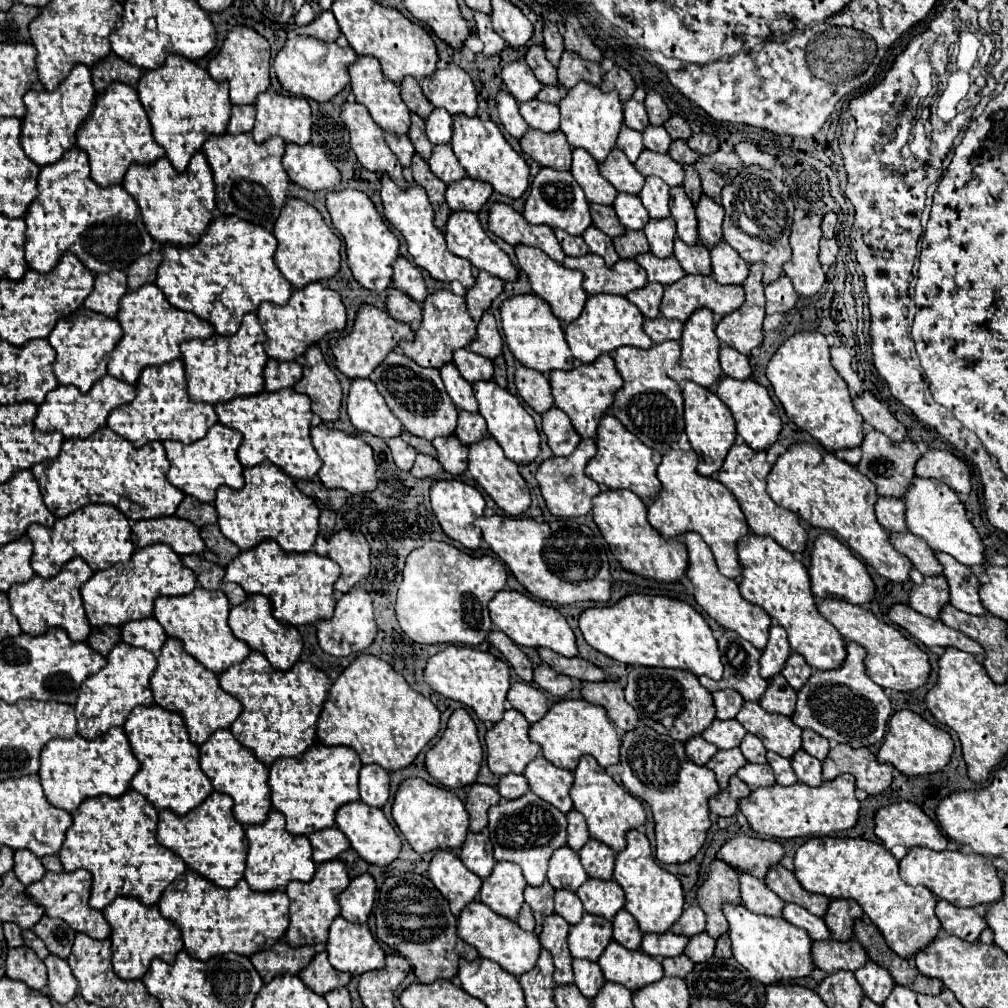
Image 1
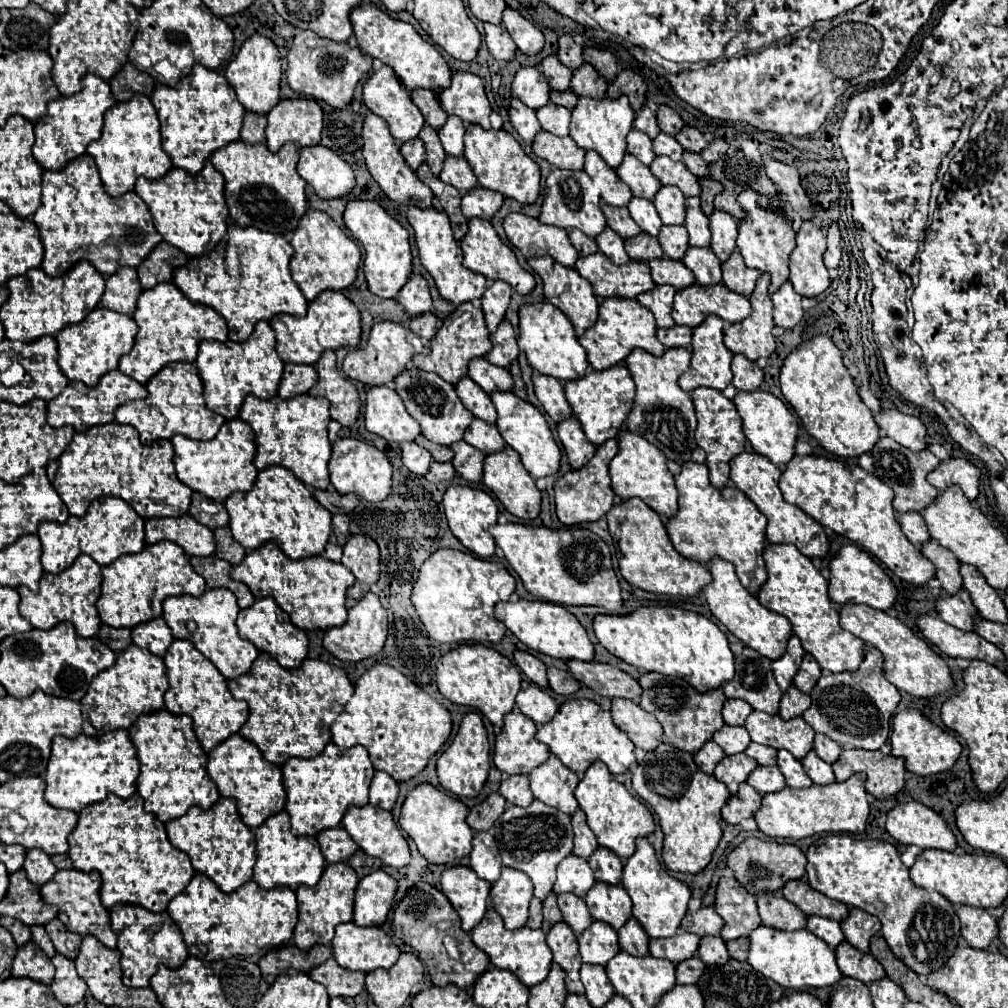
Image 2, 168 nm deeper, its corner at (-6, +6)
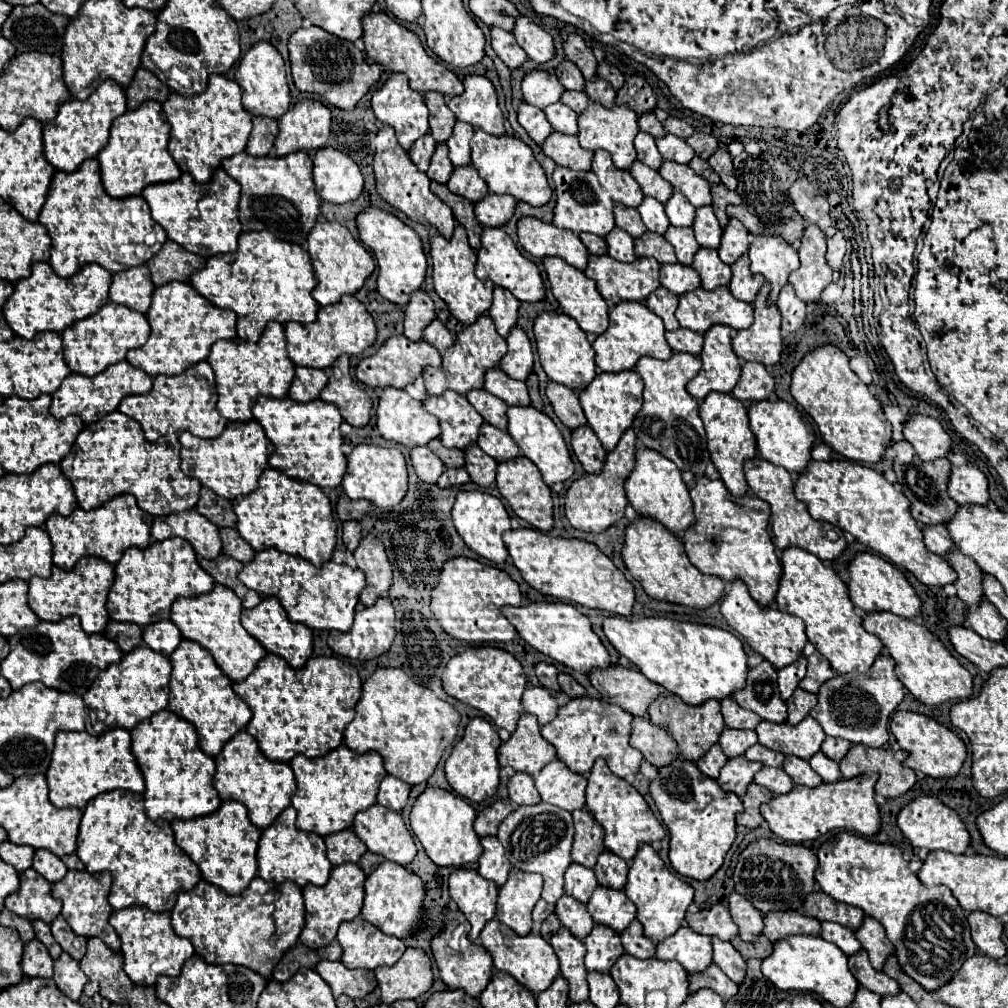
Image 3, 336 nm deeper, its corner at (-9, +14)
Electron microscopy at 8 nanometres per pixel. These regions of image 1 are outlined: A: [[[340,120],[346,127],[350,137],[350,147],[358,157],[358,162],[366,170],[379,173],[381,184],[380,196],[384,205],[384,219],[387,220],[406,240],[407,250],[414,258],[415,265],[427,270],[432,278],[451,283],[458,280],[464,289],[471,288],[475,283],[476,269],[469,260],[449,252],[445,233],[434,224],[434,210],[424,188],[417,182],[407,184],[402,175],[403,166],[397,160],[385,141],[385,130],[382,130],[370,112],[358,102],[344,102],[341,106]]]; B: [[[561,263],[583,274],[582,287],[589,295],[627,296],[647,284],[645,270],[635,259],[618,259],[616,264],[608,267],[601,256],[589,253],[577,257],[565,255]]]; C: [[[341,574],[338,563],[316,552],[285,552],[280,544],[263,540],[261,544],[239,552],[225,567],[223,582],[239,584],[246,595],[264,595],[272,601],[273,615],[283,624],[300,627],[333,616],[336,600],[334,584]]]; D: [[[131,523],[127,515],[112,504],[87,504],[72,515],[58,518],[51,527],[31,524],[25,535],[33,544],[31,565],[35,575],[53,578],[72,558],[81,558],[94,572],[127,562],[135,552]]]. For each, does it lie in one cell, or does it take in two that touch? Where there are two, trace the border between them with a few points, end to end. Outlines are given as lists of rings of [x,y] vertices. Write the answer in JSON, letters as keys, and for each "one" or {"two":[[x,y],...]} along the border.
{"A":{"two":[[379,173],[384,172],[402,187],[405,187],[407,184]]},"B":"one","C":"one","D":"one"}

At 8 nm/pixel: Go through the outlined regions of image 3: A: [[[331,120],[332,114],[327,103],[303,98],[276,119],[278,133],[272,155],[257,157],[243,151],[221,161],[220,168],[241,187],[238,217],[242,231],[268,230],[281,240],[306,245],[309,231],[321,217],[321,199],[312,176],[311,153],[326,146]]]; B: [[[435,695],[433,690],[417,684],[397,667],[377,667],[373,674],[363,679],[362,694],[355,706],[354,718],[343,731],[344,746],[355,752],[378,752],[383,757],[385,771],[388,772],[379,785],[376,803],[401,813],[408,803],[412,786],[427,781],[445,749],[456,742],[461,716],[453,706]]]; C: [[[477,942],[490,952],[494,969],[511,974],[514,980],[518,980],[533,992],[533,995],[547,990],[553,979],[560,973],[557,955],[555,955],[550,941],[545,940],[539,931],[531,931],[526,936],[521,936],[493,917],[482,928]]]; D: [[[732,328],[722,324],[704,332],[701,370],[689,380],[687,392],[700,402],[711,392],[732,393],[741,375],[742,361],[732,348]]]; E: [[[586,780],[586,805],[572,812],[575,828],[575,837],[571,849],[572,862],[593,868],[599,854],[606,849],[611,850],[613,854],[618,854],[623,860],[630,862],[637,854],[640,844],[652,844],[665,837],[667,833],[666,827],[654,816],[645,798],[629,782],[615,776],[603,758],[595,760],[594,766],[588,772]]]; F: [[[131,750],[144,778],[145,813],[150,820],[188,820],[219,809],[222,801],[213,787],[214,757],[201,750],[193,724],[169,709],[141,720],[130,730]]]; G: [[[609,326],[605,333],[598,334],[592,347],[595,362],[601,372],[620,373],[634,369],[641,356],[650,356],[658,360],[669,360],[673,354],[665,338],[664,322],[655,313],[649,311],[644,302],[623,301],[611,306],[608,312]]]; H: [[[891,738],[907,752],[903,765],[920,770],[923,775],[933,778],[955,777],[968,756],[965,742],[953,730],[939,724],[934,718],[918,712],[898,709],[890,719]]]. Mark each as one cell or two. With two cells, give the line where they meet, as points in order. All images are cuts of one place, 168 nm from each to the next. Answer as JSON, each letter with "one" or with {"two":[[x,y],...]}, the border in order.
{"A":{"two":[[273,154],[284,155],[296,149],[303,149],[310,154]]},"B":{"two":[[388,773],[405,781],[411,787]]},"C":"one","D":"one","E":{"two":[[585,806],[602,828],[604,834],[603,844],[606,848]]},"F":"one","G":"one","H":"one"}

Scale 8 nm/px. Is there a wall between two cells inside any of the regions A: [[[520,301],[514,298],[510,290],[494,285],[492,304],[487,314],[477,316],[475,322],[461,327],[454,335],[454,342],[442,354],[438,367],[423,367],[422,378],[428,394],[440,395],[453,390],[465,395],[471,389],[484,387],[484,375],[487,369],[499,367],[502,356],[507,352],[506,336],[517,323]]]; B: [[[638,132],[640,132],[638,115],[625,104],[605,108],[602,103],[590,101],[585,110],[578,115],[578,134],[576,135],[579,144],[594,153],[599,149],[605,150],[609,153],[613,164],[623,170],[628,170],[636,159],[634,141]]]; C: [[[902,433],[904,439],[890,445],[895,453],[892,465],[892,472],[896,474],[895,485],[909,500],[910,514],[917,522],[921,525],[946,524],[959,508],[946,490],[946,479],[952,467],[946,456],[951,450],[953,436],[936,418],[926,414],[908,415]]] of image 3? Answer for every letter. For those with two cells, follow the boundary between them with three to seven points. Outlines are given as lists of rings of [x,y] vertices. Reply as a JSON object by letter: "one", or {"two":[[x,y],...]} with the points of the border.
{"A":{"two":[[488,314],[494,324],[494,328],[505,338]]},"B":"one","C":{"two":[[904,439],[922,459],[930,460],[940,456],[945,457]]}}

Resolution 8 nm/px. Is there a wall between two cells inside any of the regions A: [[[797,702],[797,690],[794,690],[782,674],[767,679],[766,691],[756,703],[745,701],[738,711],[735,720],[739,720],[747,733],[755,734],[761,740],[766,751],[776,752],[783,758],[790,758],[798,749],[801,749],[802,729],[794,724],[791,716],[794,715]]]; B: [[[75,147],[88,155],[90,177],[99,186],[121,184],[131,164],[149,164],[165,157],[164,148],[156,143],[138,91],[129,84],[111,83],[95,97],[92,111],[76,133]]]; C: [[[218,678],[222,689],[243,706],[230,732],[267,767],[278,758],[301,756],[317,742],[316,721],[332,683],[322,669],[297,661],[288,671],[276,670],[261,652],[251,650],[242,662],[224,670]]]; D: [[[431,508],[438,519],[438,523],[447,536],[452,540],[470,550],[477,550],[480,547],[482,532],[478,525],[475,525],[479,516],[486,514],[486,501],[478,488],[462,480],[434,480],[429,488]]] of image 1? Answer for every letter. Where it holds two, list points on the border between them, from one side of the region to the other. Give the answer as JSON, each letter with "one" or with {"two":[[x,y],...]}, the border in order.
{"A":{"two":[[757,701],[768,712],[779,712],[790,717]]},"B":"one","C":"one","D":"one"}

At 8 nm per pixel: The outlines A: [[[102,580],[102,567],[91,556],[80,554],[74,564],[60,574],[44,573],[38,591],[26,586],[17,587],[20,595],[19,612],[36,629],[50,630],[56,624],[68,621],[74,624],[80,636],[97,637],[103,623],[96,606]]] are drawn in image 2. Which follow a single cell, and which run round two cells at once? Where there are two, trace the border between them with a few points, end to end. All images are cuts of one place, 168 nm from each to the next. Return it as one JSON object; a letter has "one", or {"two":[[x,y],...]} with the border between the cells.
{"A":"one"}

